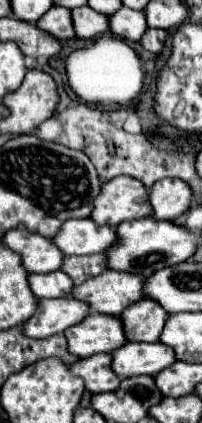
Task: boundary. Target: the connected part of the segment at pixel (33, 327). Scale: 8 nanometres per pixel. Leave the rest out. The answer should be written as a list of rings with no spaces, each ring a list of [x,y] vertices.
[[[74,297],[60,299],[40,299],[38,311],[24,323],[24,333],[28,337],[40,339],[66,331],[72,325],[78,325],[90,313],[90,305]]]

